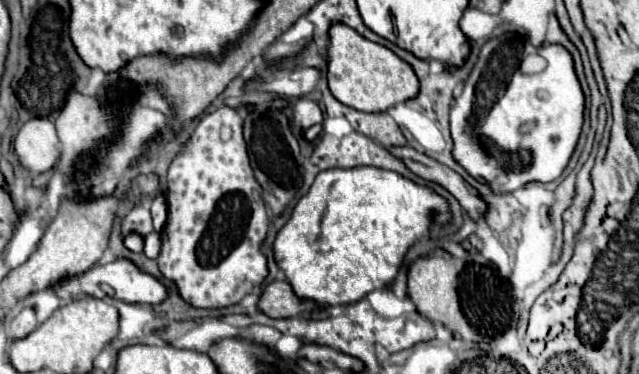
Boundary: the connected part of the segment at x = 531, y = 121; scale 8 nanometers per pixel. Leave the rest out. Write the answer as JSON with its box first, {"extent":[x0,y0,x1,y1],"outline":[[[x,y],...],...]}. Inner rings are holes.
{"extent":[450,32,584,194],"outline":[[[512,32],[490,38],[480,48],[478,62],[474,64],[462,94],[450,108],[450,130],[454,140],[452,154],[456,162],[460,162],[470,176],[486,182],[498,194],[518,190],[534,180],[552,182],[558,178],[570,162],[584,124],[584,92],[570,52],[560,44],[544,44],[544,58],[548,62],[546,68],[538,74],[524,74],[520,70],[524,46],[526,38]],[[500,158],[506,158],[506,164],[502,164]]]}

